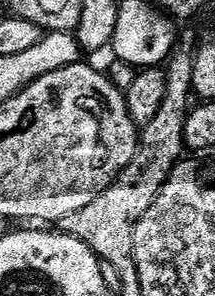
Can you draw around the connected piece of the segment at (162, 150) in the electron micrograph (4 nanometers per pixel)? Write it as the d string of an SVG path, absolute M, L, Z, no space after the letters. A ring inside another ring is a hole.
M179 105L175 113L168 112L166 108L157 111L151 122L141 129L141 148L135 158L115 176L115 182L93 203L85 203L85 207L65 215L57 223L58 232L65 235L73 235L73 239L81 239L100 261L113 263L117 267L117 275L127 277L139 277L137 275L137 263L135 262L135 248L133 247L133 235L137 223L153 207L161 187L169 179L169 175L175 170L176 165L185 157L183 144L183 132L187 122L188 106Z

